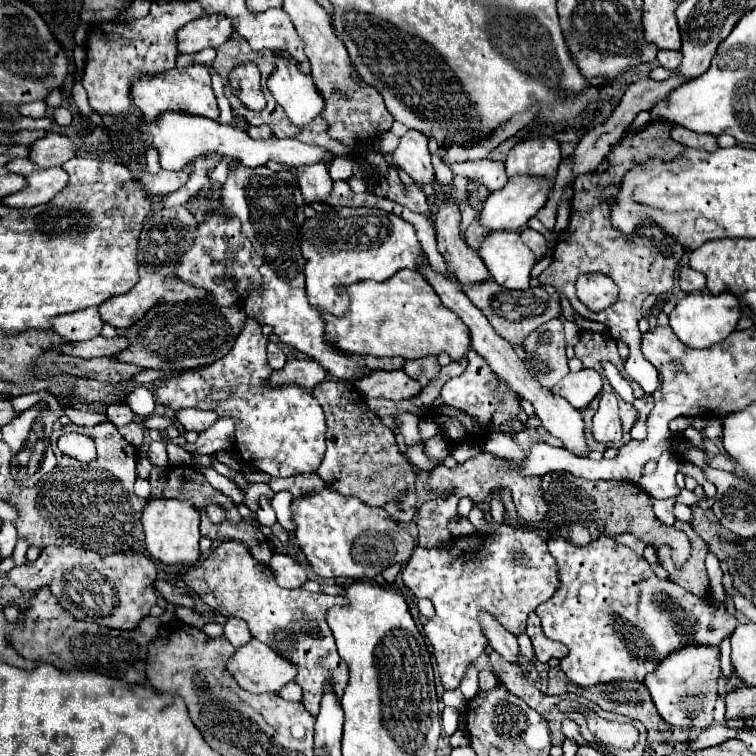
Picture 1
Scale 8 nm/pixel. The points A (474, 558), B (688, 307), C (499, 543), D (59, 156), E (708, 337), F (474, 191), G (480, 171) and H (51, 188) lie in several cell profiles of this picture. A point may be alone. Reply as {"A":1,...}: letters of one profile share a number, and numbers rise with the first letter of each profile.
{"A":1,"B":2,"C":1,"D":3,"E":2,"F":4,"G":5,"H":6}

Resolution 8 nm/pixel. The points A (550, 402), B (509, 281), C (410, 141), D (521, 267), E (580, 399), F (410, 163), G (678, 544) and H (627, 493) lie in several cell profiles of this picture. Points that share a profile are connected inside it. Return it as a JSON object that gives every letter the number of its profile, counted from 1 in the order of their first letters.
{"A":1,"B":2,"C":3,"D":2,"E":4,"F":3,"G":5,"H":5}

